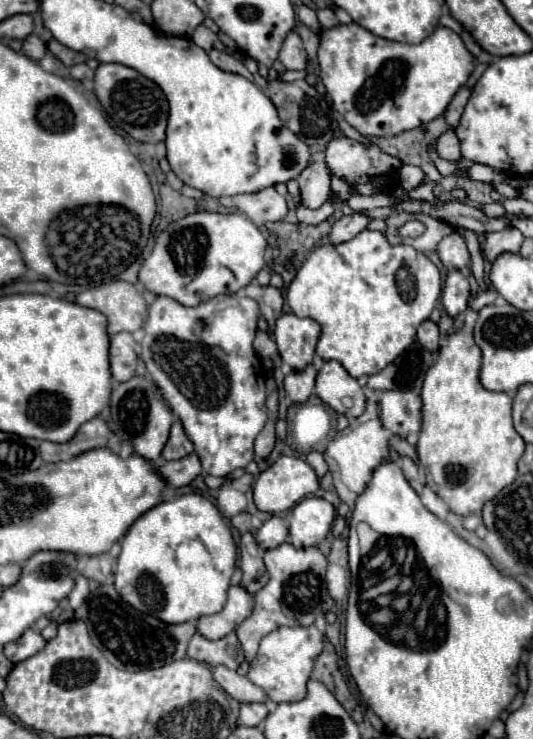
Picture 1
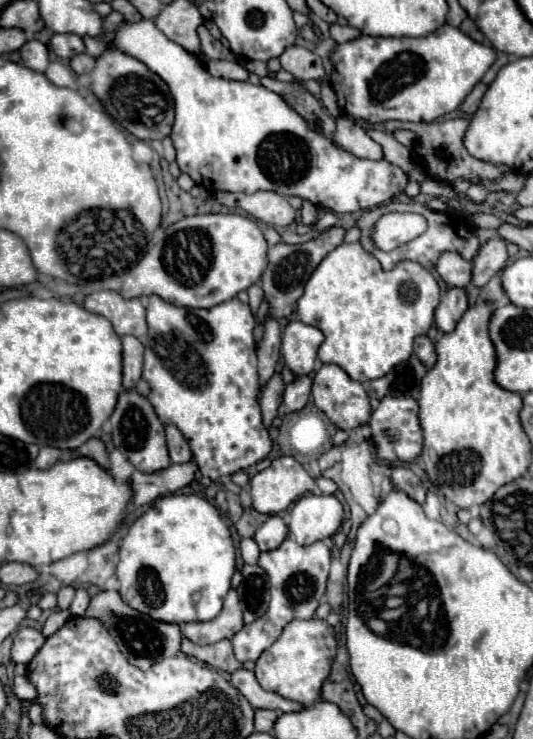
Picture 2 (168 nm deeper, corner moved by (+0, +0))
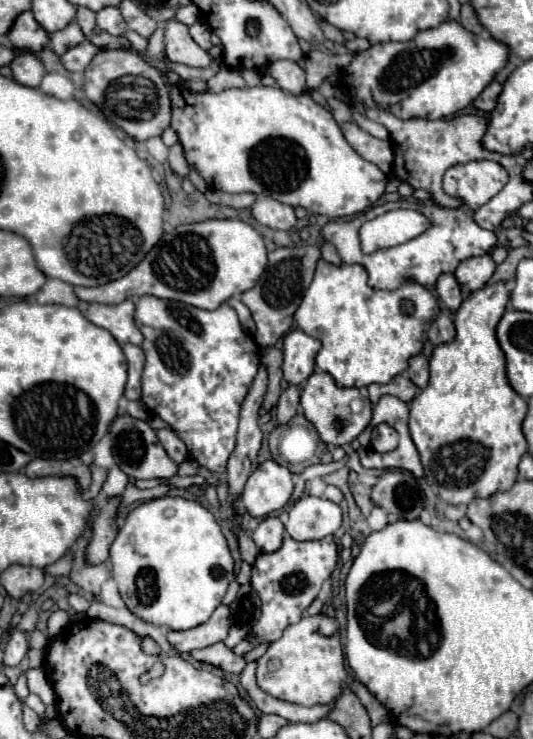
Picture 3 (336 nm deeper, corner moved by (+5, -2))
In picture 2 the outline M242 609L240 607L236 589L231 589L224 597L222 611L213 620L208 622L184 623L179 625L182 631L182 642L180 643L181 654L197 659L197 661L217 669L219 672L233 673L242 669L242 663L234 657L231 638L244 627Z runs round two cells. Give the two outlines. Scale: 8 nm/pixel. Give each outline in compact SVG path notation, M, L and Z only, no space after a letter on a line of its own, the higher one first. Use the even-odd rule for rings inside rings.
M236 589L224 597L222 611L208 622L184 623L179 625L183 639L205 646L220 640L231 639L244 627L242 609Z
M182 639L180 651L181 654L197 659L197 661L222 673L233 673L243 667L243 664L234 657L231 639L220 640L214 644L205 644L205 646L194 644L188 639Z

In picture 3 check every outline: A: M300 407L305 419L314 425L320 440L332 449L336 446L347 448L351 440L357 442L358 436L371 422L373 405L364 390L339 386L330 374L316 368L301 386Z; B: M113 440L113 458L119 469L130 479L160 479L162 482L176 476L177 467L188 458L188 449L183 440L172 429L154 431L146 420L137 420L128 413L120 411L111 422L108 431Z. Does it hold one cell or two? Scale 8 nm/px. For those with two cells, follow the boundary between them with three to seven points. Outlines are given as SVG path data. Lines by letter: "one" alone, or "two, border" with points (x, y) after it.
A: one
B: two, border (156, 431), (156, 438), (164, 451), (178, 464)

